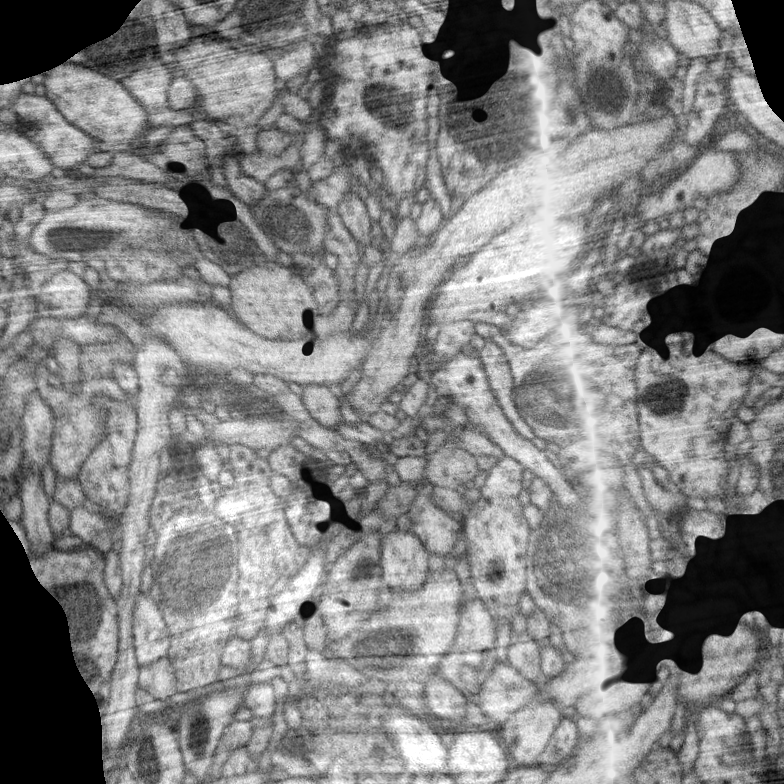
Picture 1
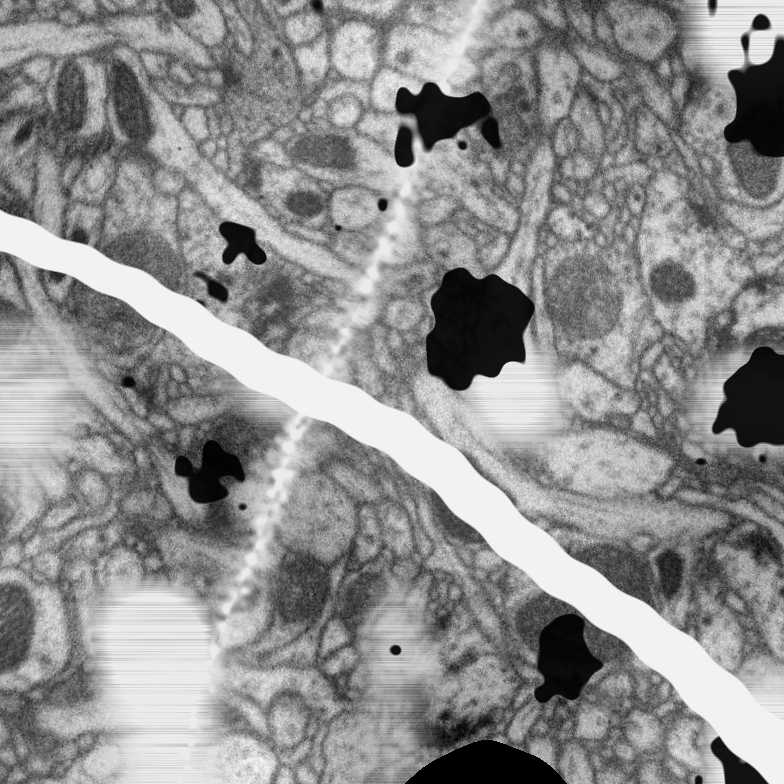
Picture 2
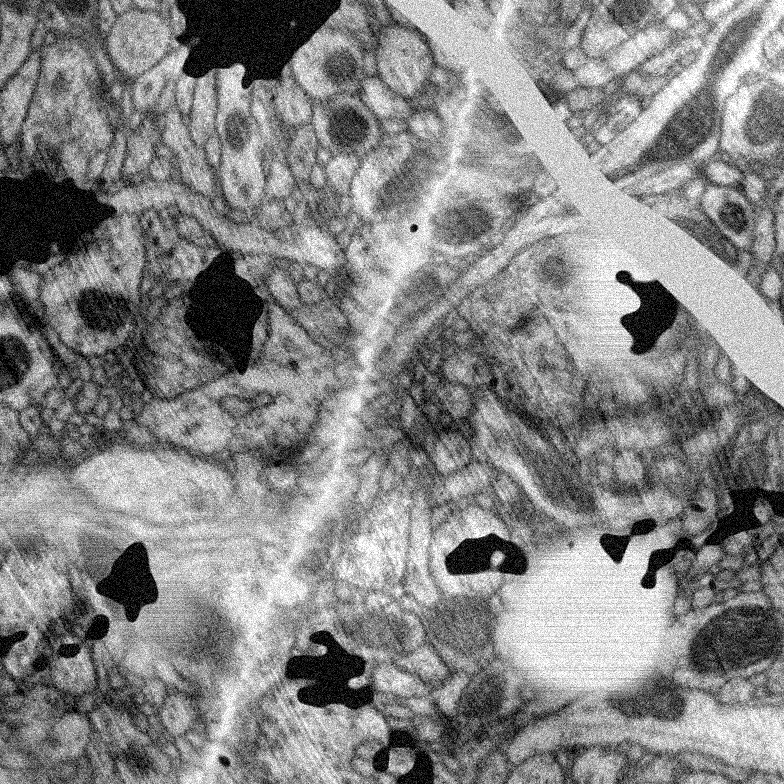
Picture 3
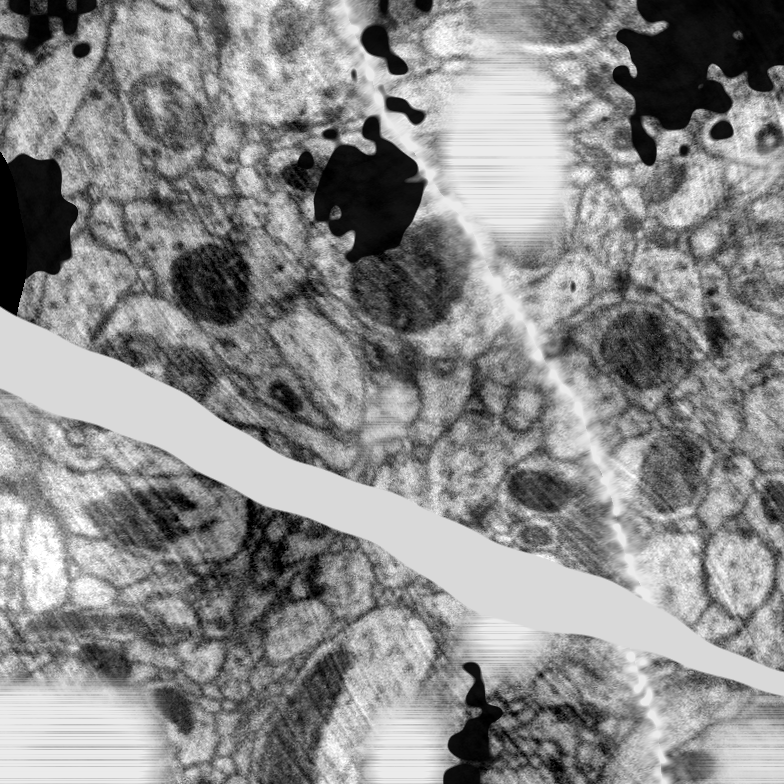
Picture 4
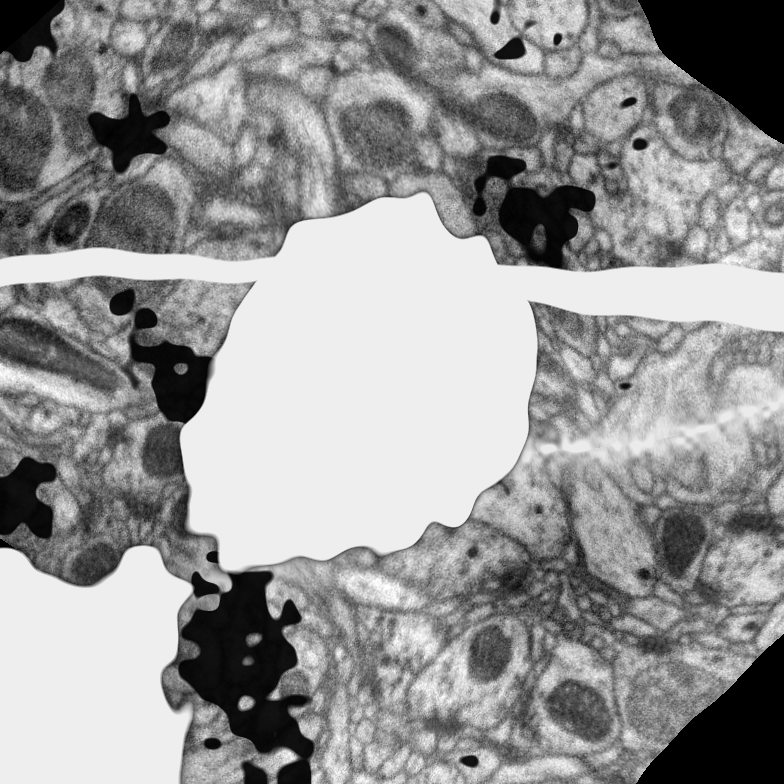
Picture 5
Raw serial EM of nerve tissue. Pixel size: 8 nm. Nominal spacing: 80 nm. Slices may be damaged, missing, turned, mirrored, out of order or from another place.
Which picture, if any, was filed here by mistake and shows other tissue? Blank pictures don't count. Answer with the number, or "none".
4

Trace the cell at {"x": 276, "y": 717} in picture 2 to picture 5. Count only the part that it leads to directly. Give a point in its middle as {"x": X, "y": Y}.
{"x": 558, "y": 63}

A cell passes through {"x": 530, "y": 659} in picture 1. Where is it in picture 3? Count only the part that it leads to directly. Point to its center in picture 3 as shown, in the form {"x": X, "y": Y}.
{"x": 349, "y": 126}

